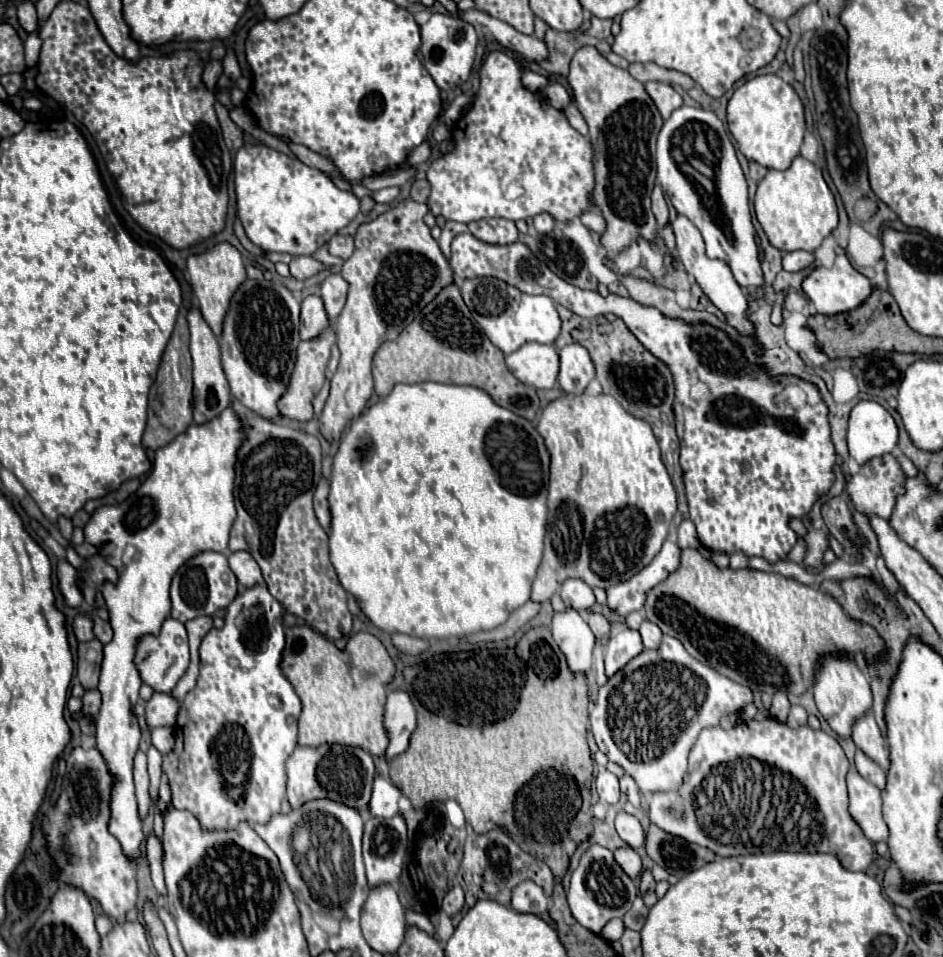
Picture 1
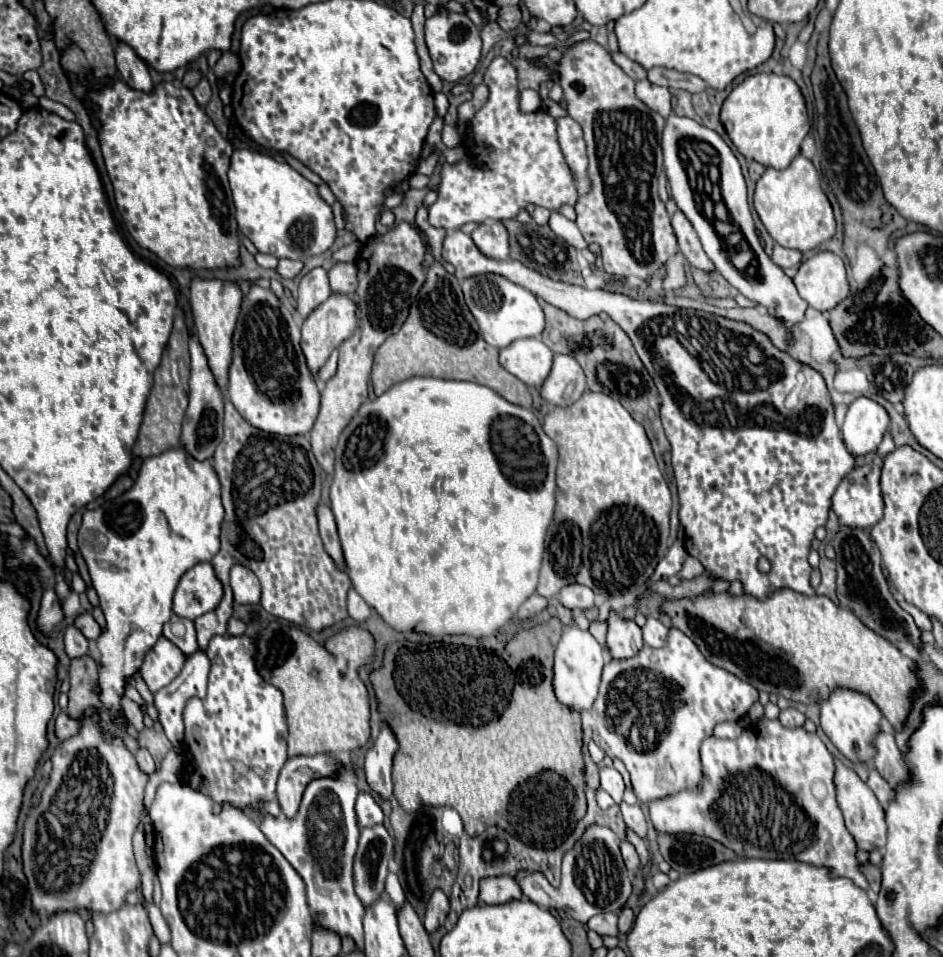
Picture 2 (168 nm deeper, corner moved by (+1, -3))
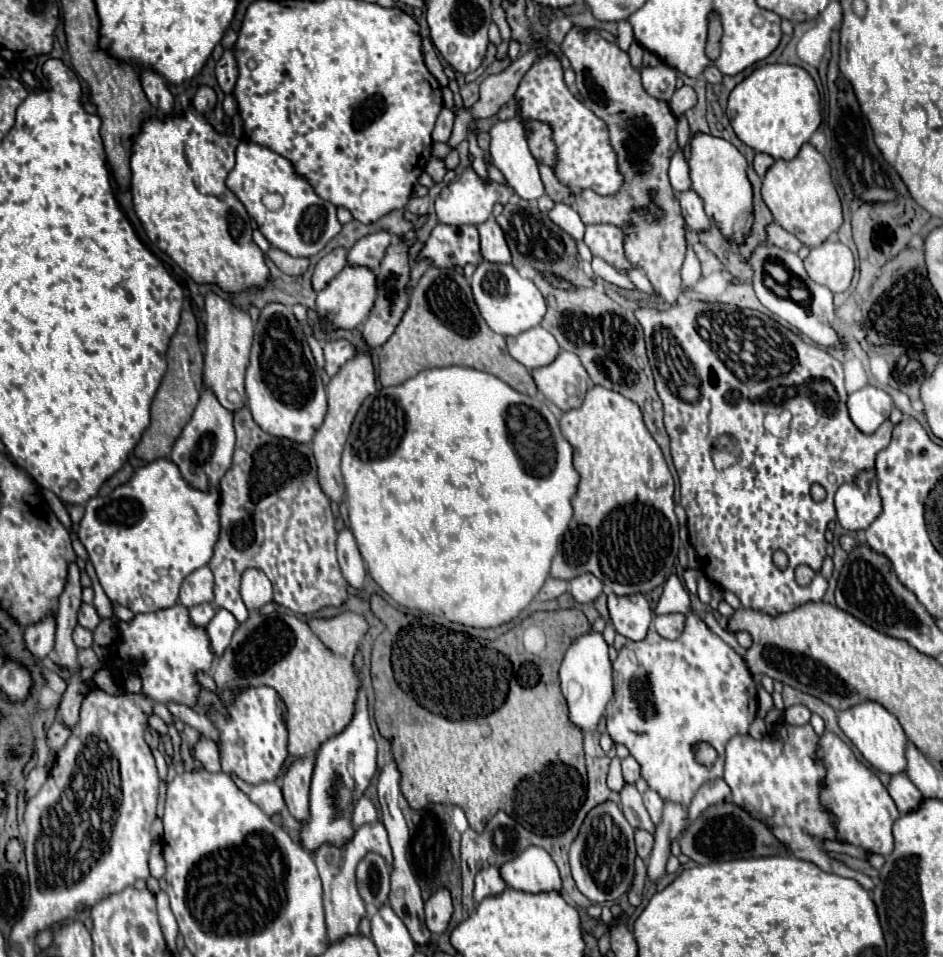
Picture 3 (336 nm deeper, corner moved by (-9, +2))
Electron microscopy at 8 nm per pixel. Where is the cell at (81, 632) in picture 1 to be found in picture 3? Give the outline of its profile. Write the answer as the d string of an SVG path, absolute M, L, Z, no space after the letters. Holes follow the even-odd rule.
M76 626L74 634L72 634L72 640L78 648L90 648L92 646L92 632L82 628L82 626Z

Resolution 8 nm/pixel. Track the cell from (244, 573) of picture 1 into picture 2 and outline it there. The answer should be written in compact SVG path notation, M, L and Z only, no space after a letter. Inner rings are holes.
M234 565L230 569L230 587L234 591L234 601L242 605L260 603L260 581L244 565Z

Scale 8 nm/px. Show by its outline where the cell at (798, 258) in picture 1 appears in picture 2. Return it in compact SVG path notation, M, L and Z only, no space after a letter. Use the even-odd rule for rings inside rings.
M774 245L772 261L774 261L778 267L782 267L782 269L790 269L790 267L800 265L802 253L796 251L796 249L784 249L784 247L780 247L780 245Z

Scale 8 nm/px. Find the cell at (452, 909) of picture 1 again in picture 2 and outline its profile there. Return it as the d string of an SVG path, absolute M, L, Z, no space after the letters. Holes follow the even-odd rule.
M438 889L432 893L428 909L426 909L426 917L424 917L424 927L428 933L436 931L440 925L444 925L446 917L450 913L450 899Z

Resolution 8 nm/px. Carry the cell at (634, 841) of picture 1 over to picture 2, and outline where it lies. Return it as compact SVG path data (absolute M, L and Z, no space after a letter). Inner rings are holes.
M620 803L620 809L622 809L622 817L624 817L624 823L630 831L634 831L638 837L646 837L646 819L644 819L644 813L640 809L640 805L626 805L626 803Z

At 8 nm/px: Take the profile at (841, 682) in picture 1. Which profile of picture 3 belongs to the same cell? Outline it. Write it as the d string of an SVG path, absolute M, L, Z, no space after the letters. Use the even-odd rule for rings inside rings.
M862 702L852 706L850 710L842 710L838 714L838 722L842 732L852 740L852 744L860 750L860 754L880 772L886 774L900 774L906 770L906 746L908 738L894 714L890 714L878 702Z

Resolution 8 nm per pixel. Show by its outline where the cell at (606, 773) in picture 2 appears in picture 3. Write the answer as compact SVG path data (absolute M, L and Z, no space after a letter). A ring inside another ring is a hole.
M628 756L622 760L622 772L624 772L624 780L634 784L640 778L640 764L632 756Z

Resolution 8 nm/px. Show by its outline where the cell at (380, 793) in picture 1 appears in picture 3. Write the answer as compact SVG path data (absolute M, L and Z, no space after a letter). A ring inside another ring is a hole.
M362 796L360 802L356 800L354 812L352 812L352 824L354 824L354 828L358 828L362 824L372 824L374 820L378 820L378 810L374 808L374 804L366 796Z

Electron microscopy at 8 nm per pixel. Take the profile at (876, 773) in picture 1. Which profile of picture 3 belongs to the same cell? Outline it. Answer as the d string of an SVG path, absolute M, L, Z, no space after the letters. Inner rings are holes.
M894 774L890 780L890 786L888 786L888 792L902 814L914 812L924 800L922 792L908 780L906 774Z

